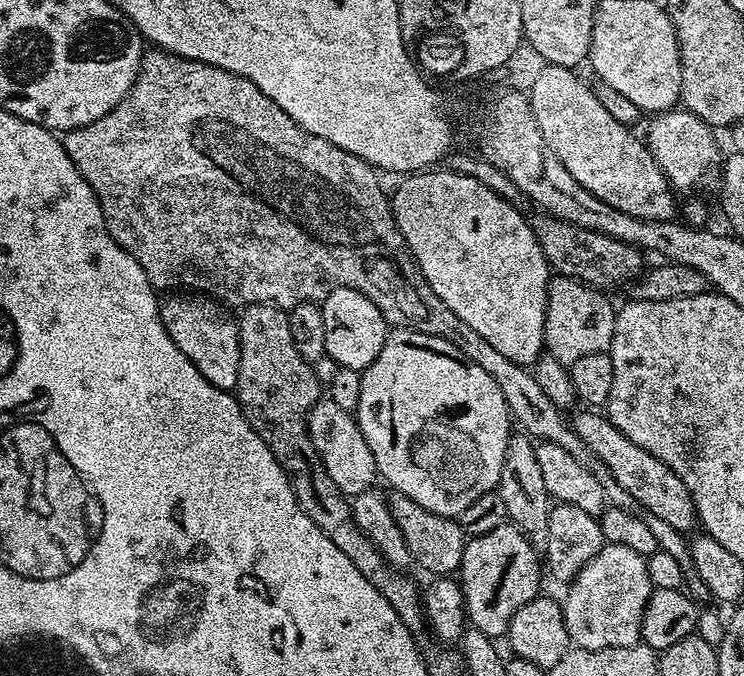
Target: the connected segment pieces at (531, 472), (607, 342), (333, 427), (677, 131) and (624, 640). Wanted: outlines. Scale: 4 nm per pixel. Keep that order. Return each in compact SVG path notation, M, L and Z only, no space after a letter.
M527 434L509 436L506 462L502 464L502 478L498 491L502 502L506 502L508 520L528 535L528 540L536 547L537 553L547 553L550 538L550 510L553 501L546 490L542 469L538 467L536 444L531 436Z
M559 274L548 282L548 301L544 311L544 346L546 352L570 366L586 354L608 352L614 338L617 309L599 288Z
M322 398L308 412L308 433L310 442L314 442L314 450L318 450L318 458L322 458L322 466L326 466L326 474L330 474L341 494L351 498L377 483L374 454L370 454L370 446L366 446L366 438L353 413L334 406L332 400Z
M680 106L667 112L655 113L649 120L652 121L648 124L646 135L648 149L677 193L683 194L703 184L717 183L722 172L722 155L712 125L702 122L702 118Z
M605 543L602 550L567 585L568 597L563 597L564 621L569 641L575 647L586 650L606 650L607 648L625 648L641 643L642 616L646 614L646 604L652 593L652 583L648 573L648 561L634 554L626 546Z

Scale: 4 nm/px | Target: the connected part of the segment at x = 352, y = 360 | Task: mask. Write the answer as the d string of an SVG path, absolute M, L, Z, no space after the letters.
M336 288L322 301L321 314L326 322L326 354L341 368L363 373L370 362L378 358L390 331L390 325L382 318L378 306L358 290Z

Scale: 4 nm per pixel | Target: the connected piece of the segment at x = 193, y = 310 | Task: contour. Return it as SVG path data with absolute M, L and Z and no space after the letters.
M172 290L167 294L161 295L158 300L160 306L160 317L162 318L162 326L166 326L166 334L170 334L170 342L174 342L174 346L178 346L178 350L182 350L182 354L186 354L186 358L190 358L190 362L194 362L194 366L198 370L198 374L202 374L202 378L206 378L206 382L210 382L219 388L235 389L238 382L238 362L240 361L240 325L235 315L231 316L229 309L225 307L221 301L203 294L193 294L188 290Z

